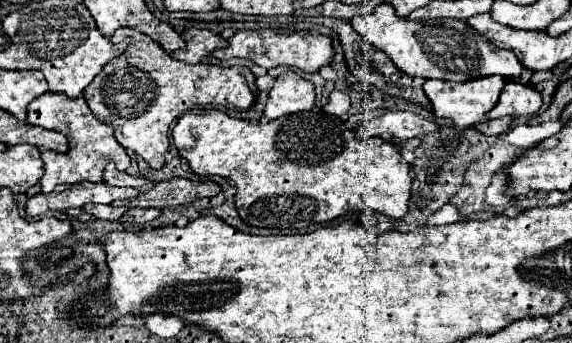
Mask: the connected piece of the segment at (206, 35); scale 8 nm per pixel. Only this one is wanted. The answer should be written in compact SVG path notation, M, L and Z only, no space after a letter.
M189 28L181 36L183 36L183 40L185 40L187 46L181 48L181 50L175 50L171 56L177 58L177 60L181 60L181 62L187 62L187 64L197 64L205 56L209 56L215 48L227 46L227 40L221 38L219 34L211 32L211 30Z

